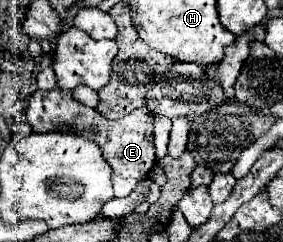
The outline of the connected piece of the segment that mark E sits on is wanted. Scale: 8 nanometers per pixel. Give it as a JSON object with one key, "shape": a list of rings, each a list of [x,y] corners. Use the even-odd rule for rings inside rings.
{"shape":[[[52,88],[52,90],[36,90],[30,96],[26,118],[34,128],[34,132],[50,132],[50,130],[60,130],[60,126],[68,126],[70,132],[74,132],[76,136],[100,144],[104,158],[112,166],[114,196],[118,198],[128,196],[138,186],[138,182],[148,178],[150,170],[154,168],[156,156],[154,156],[154,136],[152,136],[152,114],[146,106],[134,110],[122,120],[108,120],[96,108],[78,102],[70,90]]]}

